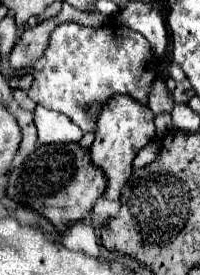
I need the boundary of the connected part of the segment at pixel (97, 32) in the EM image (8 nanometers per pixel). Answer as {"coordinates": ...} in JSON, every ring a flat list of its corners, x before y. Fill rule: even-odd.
{"coordinates":[[70,21,52,31,44,55,20,73,28,73,34,79,28,89,28,97,34,103,66,115,84,133,94,133,96,111,90,109,92,105,102,107,114,95,130,95,138,103,148,105,148,95,156,81,155,63,150,61,150,43,140,33,120,23,108,23,92,29]]}

